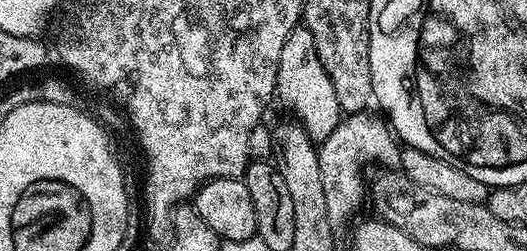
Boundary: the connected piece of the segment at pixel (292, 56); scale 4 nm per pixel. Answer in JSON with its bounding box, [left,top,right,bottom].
[276,25,342,141]

